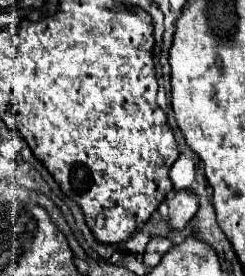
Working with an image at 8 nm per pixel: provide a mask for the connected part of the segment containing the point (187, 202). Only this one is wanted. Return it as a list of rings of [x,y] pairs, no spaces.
[[[188,189],[176,191],[174,197],[170,197],[166,203],[170,209],[170,225],[174,229],[182,229],[198,211],[198,197]]]

